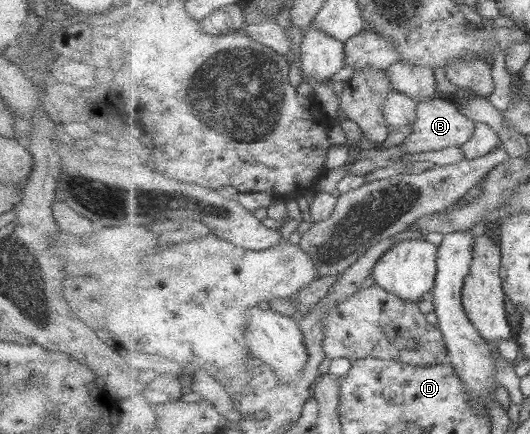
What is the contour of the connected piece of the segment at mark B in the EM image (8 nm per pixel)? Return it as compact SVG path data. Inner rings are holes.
M451 98L421 99L418 104L418 118L412 124L410 135L403 141L403 151L414 155L427 151L441 151L440 149L451 146L463 147L475 132L476 122L463 115Z

